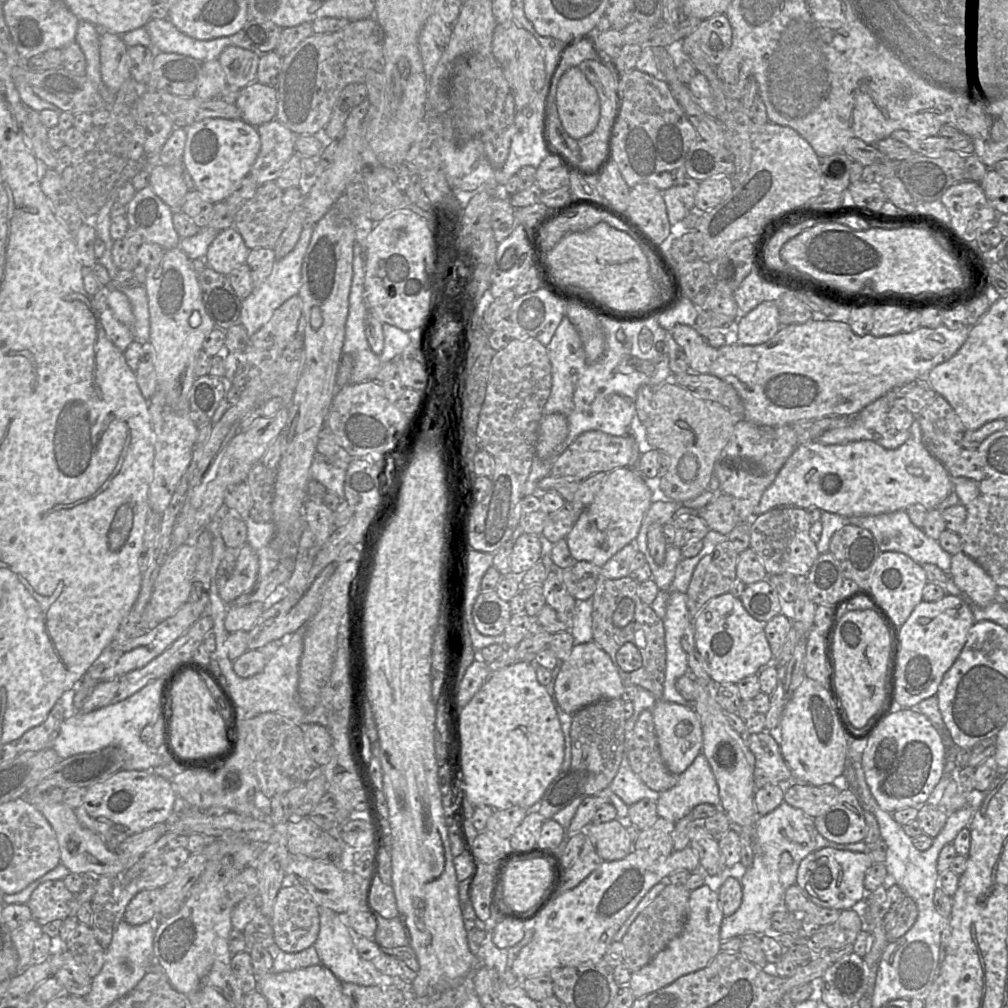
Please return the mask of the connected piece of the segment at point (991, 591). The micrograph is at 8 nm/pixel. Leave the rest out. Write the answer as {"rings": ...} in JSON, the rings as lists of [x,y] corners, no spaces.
{"rings":[[[965,554],[952,555],[948,574],[964,596],[975,605],[986,607],[994,600],[998,586],[975,560]]]}

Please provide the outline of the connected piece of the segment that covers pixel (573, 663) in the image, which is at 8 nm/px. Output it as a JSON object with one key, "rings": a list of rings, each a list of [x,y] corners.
{"rings":[[[593,641],[574,645],[570,655],[561,660],[551,674],[555,699],[560,708],[571,715],[602,699],[619,699],[625,689],[610,656]]]}

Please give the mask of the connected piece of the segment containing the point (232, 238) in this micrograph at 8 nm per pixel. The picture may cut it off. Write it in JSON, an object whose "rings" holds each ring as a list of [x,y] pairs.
{"rings":[[[234,227],[219,231],[210,244],[205,264],[214,271],[227,275],[247,261],[250,249]]]}

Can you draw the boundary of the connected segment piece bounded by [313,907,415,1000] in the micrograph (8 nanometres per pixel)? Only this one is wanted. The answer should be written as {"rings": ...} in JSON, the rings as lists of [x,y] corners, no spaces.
{"rings":[[[318,907],[319,932],[313,945],[320,959],[320,964],[328,968],[342,982],[353,983],[361,986],[380,987],[395,986],[400,989],[407,999],[414,999],[414,990],[411,983],[404,982],[400,977],[388,976],[380,973],[371,963],[360,957],[355,947],[356,934],[349,929],[332,910]]]}

